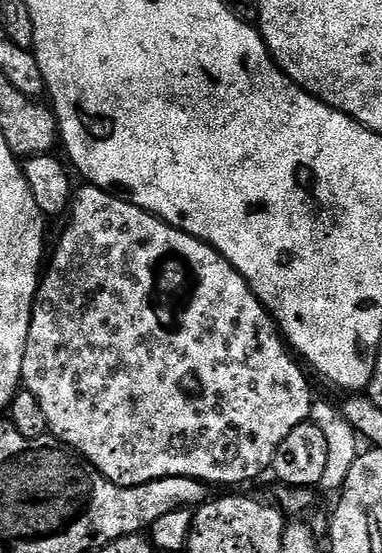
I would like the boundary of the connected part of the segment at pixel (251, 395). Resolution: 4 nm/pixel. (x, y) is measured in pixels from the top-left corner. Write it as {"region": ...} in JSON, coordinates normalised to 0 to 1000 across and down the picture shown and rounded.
{"region":[[[230,331],[215,336],[199,344],[175,385],[181,401],[149,436],[149,452],[141,458],[136,452],[134,470],[97,519],[97,537],[86,542],[81,591],[71,599],[71,627],[60,635],[55,693],[63,709],[102,722],[102,736],[113,736],[113,750],[123,750],[126,781],[209,819],[304,877],[343,881],[429,863],[497,863],[558,881],[631,877],[639,870],[668,868],[691,848],[696,854],[712,843],[730,801],[741,801],[783,765],[812,759],[825,712],[809,705],[801,669],[751,637],[749,618],[715,575],[675,546],[652,514],[550,443],[448,410],[401,385],[288,344]]]}

